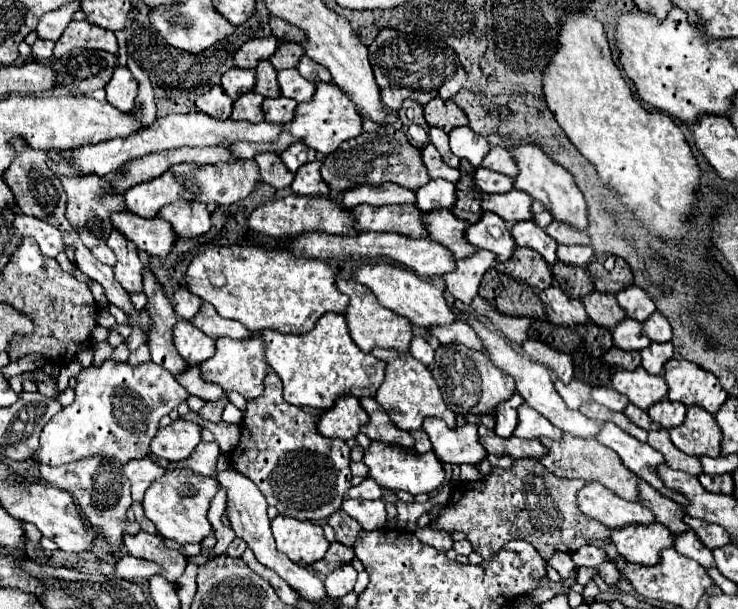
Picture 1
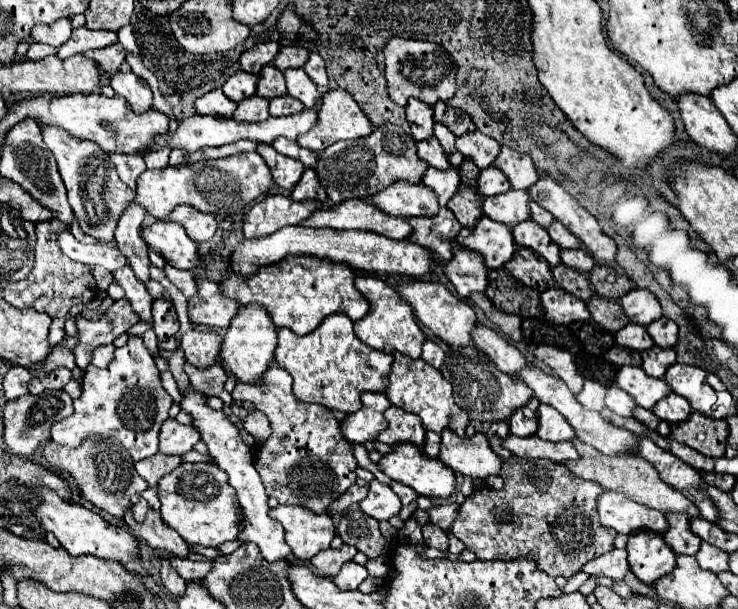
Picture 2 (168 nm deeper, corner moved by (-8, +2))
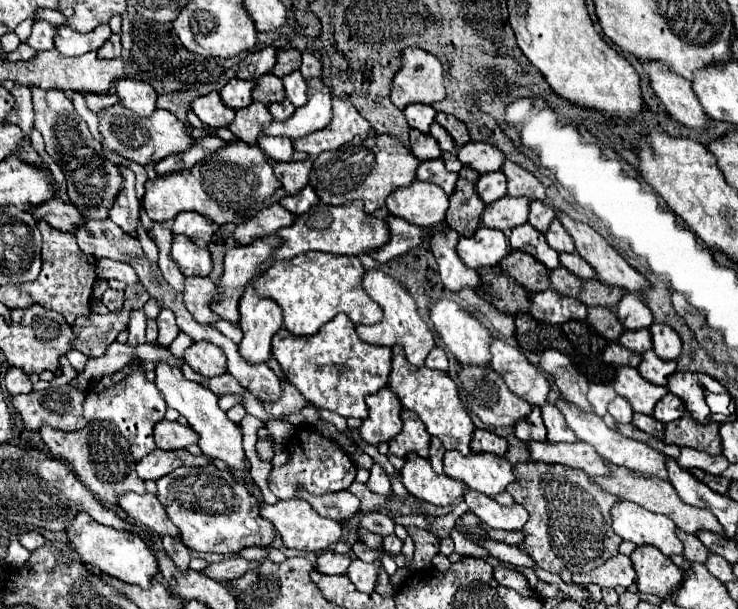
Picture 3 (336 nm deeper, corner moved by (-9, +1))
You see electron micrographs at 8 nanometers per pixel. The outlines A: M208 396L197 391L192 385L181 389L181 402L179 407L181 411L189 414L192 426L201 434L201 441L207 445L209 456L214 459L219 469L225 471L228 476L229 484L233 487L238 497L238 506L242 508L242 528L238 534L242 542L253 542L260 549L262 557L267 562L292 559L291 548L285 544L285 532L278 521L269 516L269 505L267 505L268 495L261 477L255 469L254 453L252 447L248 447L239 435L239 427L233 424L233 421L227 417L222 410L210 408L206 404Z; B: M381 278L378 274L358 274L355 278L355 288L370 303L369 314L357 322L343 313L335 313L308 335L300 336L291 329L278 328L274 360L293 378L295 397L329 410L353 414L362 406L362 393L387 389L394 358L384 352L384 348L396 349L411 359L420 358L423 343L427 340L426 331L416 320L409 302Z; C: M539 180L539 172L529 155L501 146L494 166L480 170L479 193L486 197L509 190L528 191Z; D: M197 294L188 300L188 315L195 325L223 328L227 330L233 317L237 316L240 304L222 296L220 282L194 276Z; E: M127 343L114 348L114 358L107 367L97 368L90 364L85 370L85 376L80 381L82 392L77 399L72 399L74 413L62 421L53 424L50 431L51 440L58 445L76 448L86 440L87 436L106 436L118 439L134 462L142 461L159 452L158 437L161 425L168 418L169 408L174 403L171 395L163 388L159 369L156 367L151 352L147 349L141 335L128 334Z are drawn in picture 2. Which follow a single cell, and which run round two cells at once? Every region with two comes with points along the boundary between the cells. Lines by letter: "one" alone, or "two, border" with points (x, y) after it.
A: one
B: two, border (354, 322), (353, 332), (362, 342), (375, 349), (383, 350)
C: two, border (494, 166), (504, 174), (511, 189)
D: one
E: one

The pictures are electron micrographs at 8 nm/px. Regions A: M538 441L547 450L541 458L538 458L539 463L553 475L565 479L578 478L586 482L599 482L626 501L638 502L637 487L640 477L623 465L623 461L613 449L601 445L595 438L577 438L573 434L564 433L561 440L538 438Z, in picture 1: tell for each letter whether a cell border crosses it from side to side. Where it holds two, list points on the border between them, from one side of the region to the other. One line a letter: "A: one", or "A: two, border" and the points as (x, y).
A: one

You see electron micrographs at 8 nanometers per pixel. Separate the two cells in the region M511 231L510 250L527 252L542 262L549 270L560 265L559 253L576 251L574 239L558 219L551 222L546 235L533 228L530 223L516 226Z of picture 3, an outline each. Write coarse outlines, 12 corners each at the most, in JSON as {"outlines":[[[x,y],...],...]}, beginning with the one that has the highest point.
{"outlines":[[[558,219],[547,230],[546,242],[556,252],[576,251],[570,233]],[[530,223],[511,231],[510,250],[527,252],[549,270],[559,252]]]}

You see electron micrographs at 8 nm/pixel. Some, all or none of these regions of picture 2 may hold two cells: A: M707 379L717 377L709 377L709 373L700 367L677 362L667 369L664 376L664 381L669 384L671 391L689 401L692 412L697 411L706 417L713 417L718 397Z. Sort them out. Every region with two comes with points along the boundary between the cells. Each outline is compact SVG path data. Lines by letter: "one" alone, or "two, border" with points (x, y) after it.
A: one

